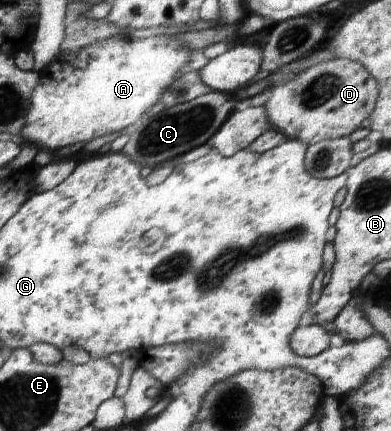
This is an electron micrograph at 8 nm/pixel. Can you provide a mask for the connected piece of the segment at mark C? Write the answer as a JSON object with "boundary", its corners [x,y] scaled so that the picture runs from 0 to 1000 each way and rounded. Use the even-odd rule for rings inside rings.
{"boundary":[[[558,209],[419,253],[358,285],[309,353],[340,369],[343,381],[384,390],[399,390],[435,369],[458,369],[473,353],[532,329],[558,306],[583,267],[601,255],[606,232],[601,220]]]}

